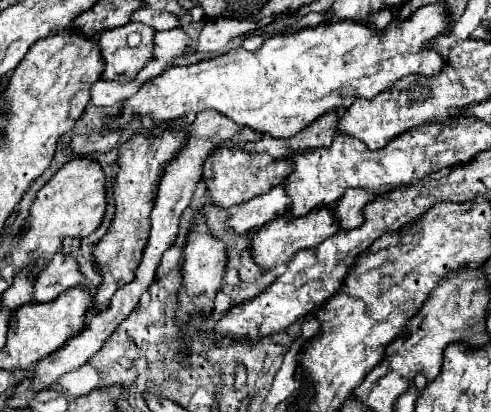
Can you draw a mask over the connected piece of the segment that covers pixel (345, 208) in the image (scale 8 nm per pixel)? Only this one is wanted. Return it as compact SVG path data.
M349 188L343 194L343 200L339 200L339 204L335 206L335 216L339 220L339 226L343 230L359 228L359 224L363 222L363 206L367 202L371 202L373 198L375 196L371 192L361 192L361 190Z

